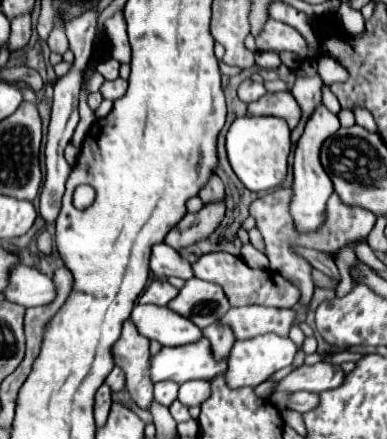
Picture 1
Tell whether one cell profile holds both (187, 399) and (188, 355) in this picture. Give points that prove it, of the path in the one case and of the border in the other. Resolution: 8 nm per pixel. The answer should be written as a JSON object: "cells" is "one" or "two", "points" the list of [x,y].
{"cells":"two","points":[[179,384],[185,383],[186,381],[192,379],[209,380]]}

